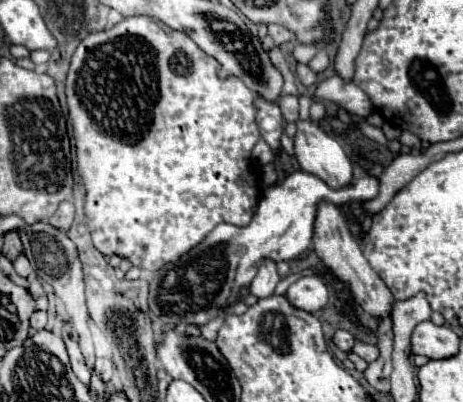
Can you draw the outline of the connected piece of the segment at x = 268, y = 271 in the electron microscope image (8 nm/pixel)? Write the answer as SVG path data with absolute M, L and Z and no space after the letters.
M266 260L250 284L250 294L254 294L256 298L268 298L274 294L278 282L280 276L276 274L276 264L272 260Z

